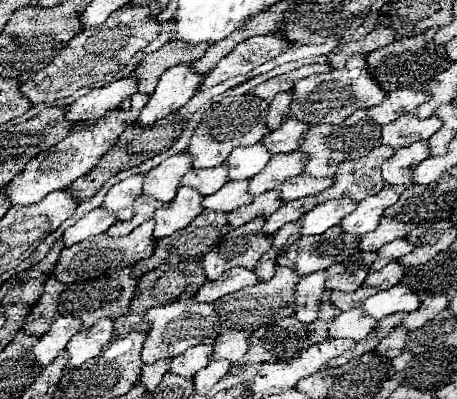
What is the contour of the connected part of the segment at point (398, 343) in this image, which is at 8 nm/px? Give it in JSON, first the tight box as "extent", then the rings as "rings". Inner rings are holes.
{"extent":[376,326,408,358],"rings":[[[398,326],[388,338],[384,338],[380,342],[380,346],[376,348],[376,352],[380,356],[386,356],[386,358],[394,358],[394,356],[400,356],[404,352],[404,346],[406,346],[406,338],[408,338],[408,330],[404,326]]]}

